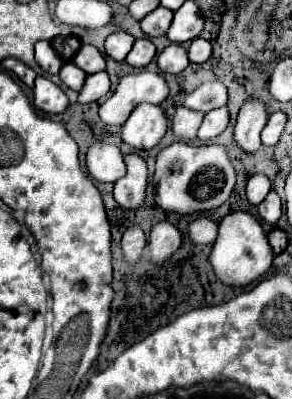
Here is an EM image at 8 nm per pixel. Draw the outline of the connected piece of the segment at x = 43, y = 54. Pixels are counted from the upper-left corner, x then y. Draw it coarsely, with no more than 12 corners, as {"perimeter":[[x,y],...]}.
{"perimeter":[[50,42],[36,44],[36,62],[44,72],[58,74],[62,58]]}

